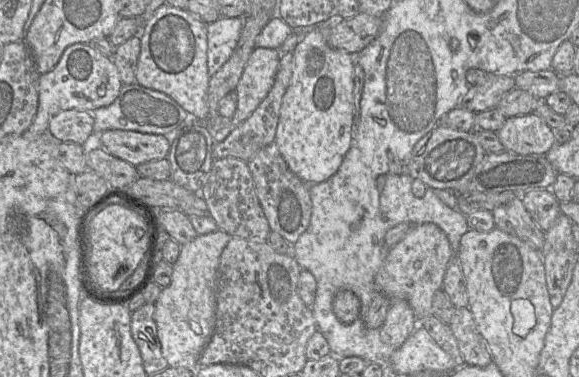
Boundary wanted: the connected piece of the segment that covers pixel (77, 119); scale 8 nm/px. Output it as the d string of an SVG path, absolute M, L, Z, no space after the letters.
M71 109L54 115L48 123L47 133L58 142L83 145L94 132L93 127L91 112Z

